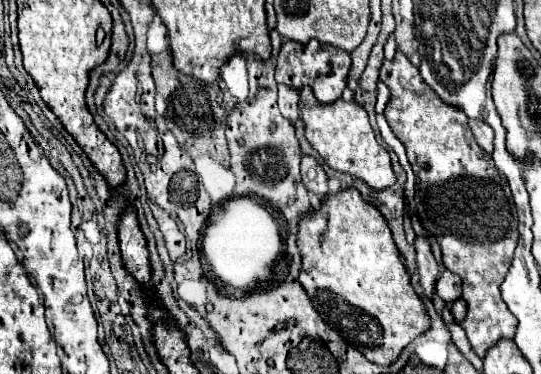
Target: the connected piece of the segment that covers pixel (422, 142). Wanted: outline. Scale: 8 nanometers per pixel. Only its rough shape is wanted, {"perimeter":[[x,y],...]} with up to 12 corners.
{"perimeter":[[400,50],[384,116],[418,216],[462,278],[484,358],[516,334],[500,284],[520,238],[508,180]]}

